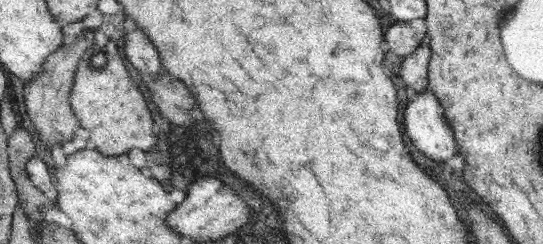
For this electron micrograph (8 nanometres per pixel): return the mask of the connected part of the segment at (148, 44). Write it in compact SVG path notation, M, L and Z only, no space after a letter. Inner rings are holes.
M140 28L123 36L125 58L140 74L156 76L162 70L162 59L158 47Z

